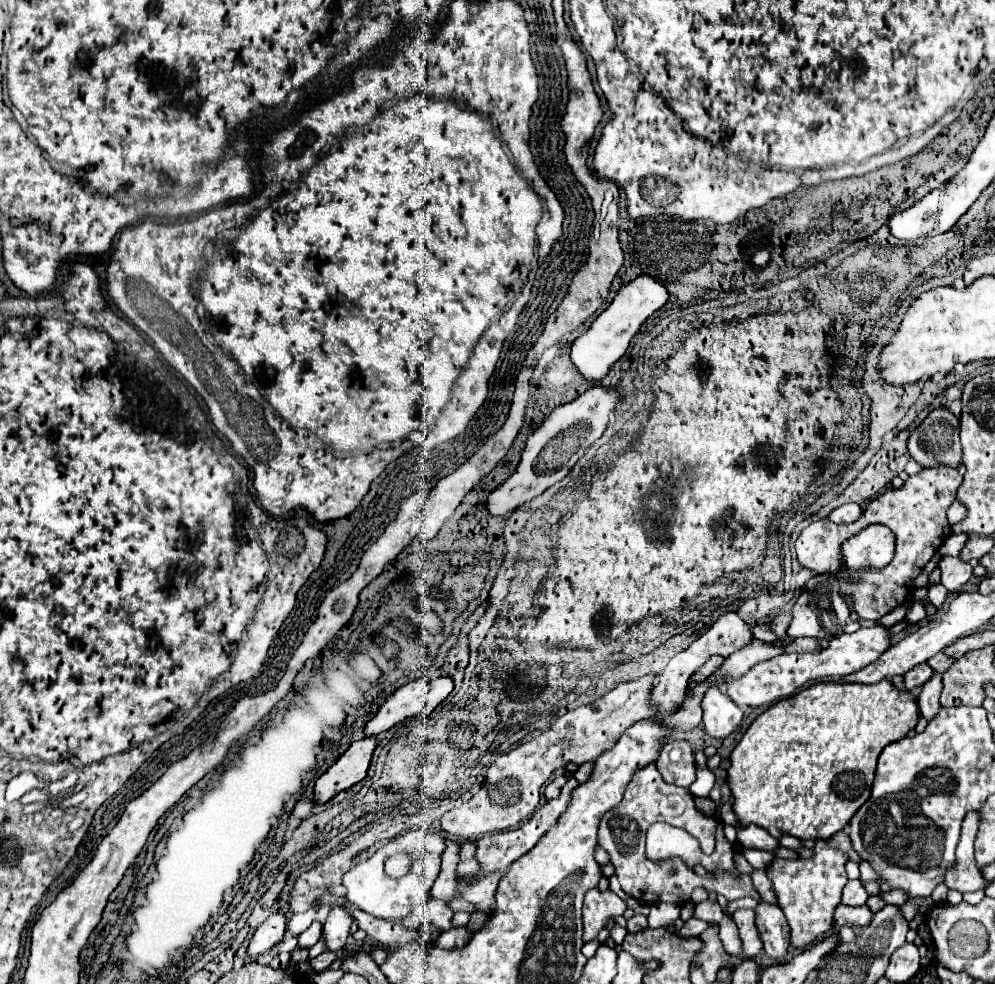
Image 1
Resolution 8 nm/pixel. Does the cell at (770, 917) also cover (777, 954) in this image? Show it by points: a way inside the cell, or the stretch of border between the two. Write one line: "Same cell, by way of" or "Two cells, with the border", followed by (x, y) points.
Same cell, by way of (773, 930)

